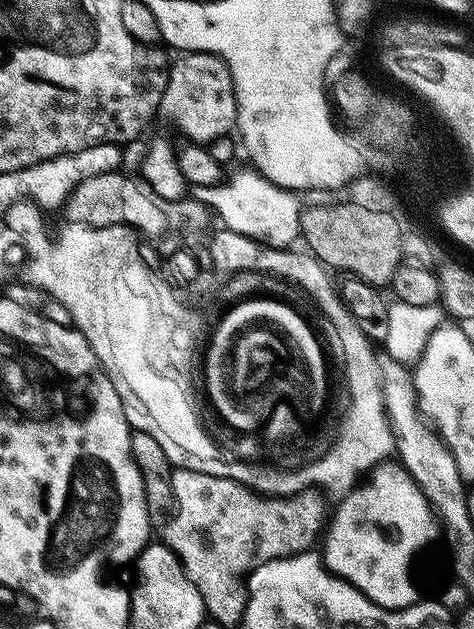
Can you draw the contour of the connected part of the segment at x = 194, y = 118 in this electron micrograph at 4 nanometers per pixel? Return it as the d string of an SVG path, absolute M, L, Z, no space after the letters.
M189 51L179 56L180 60L171 64L168 72L166 93L160 102L159 114L165 115L182 134L196 145L207 145L215 139L223 139L228 130L236 127L236 94L230 69L220 60L220 56L211 55L209 51Z

